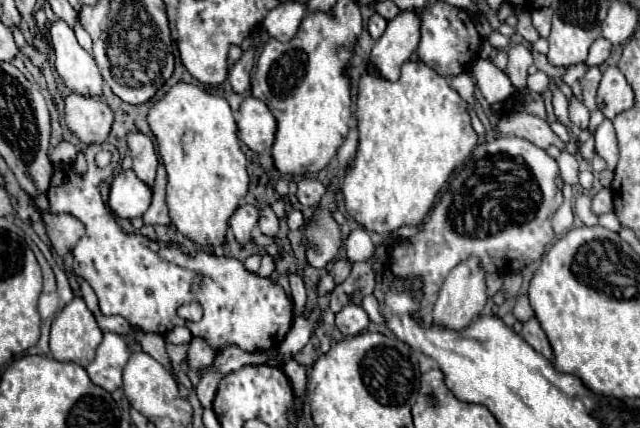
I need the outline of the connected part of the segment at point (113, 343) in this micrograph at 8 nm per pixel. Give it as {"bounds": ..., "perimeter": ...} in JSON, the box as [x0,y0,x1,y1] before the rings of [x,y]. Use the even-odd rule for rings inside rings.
{"bounds":[87,332,129,392],"perimeter":[[[107,332],[97,348],[95,360],[87,366],[87,374],[97,386],[105,388],[107,392],[115,392],[121,388],[121,372],[127,360],[129,360],[129,348],[125,338]]]}

